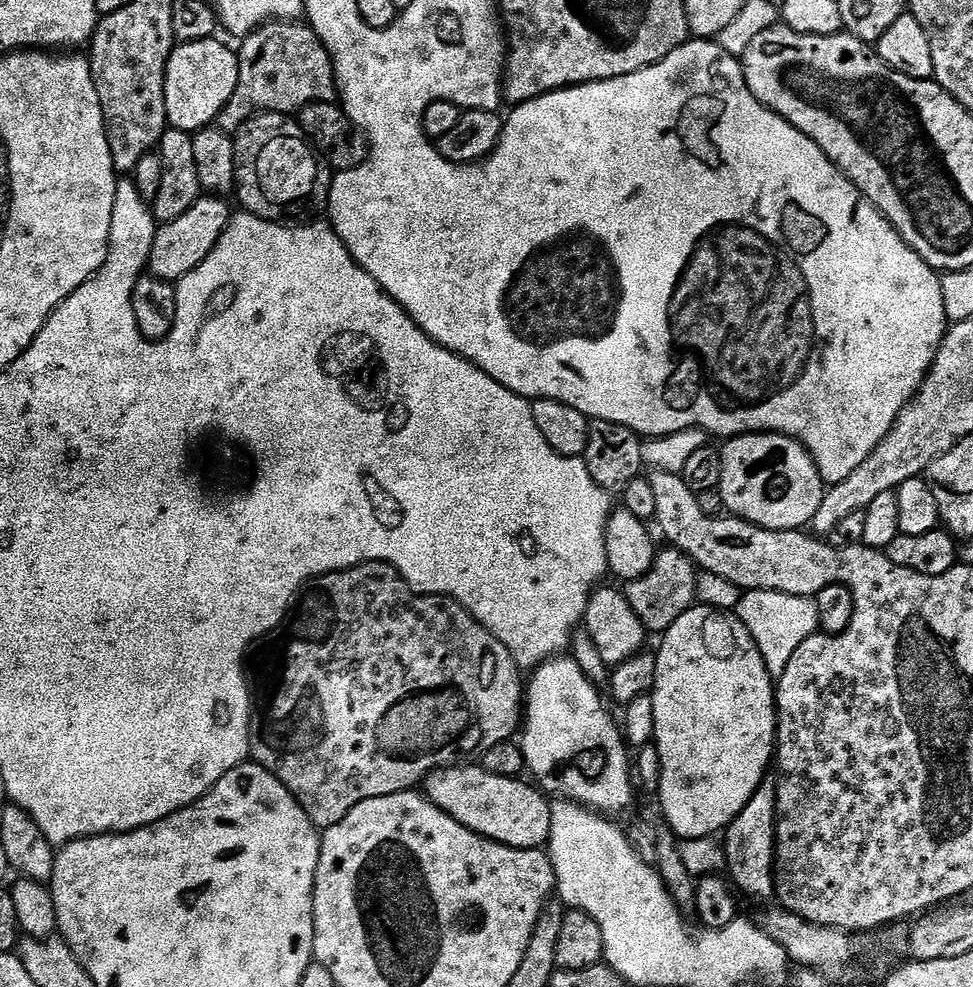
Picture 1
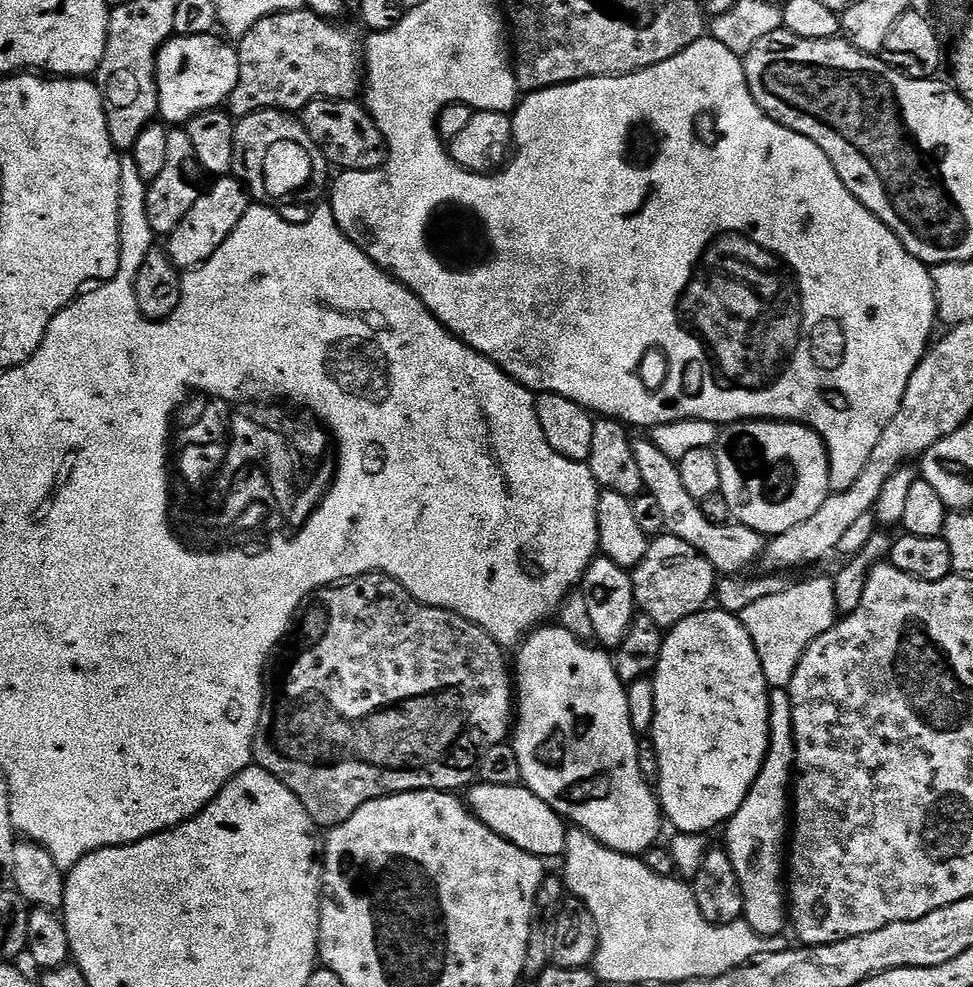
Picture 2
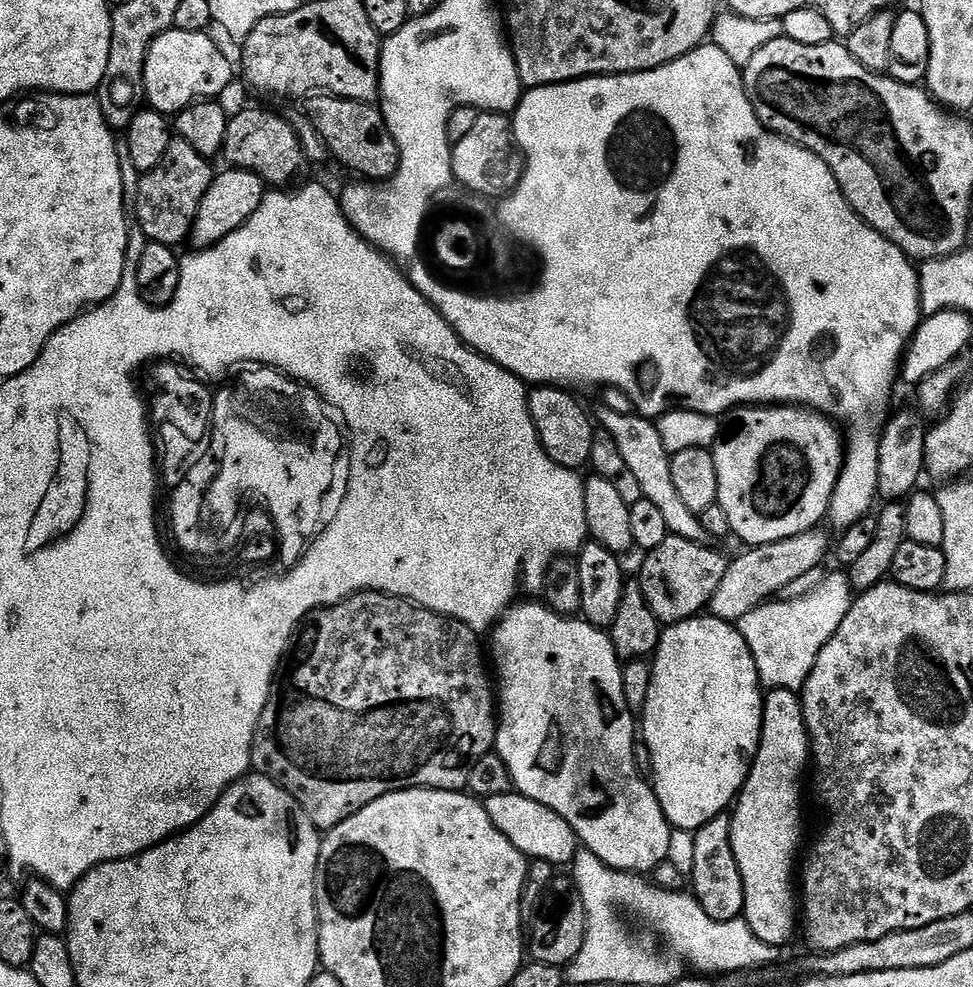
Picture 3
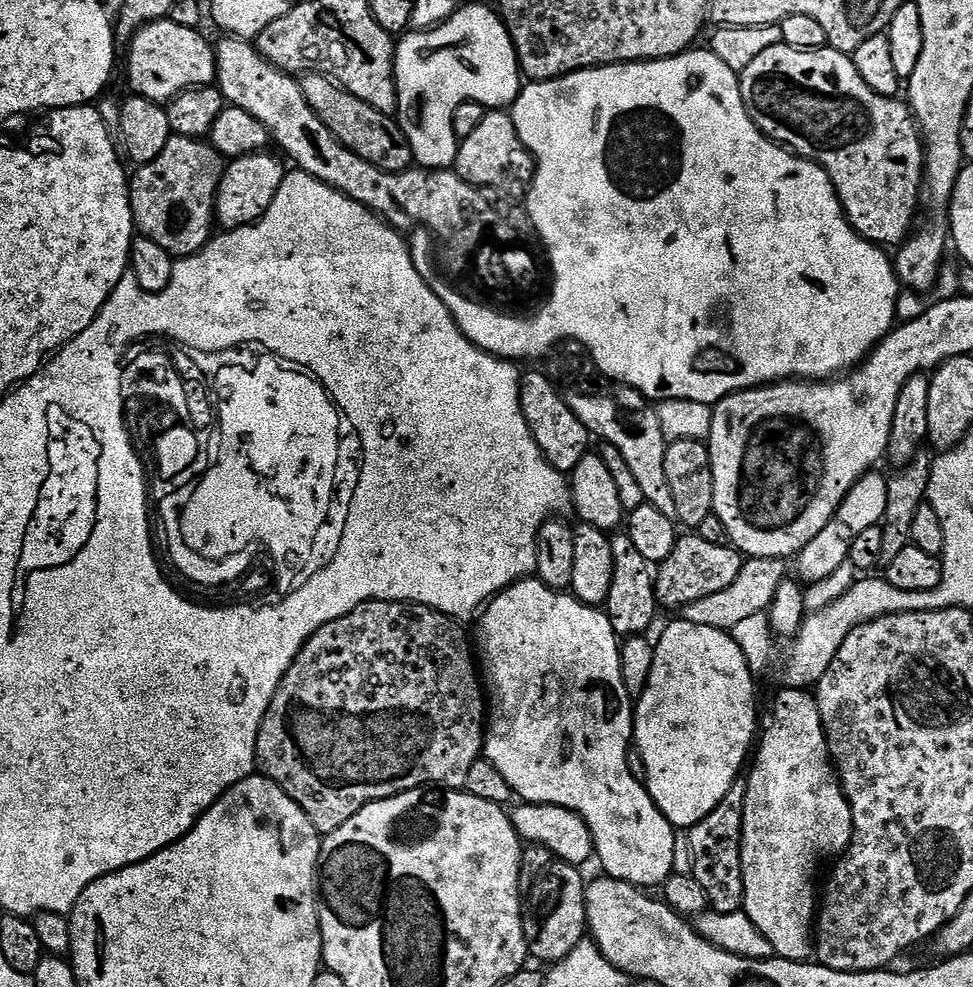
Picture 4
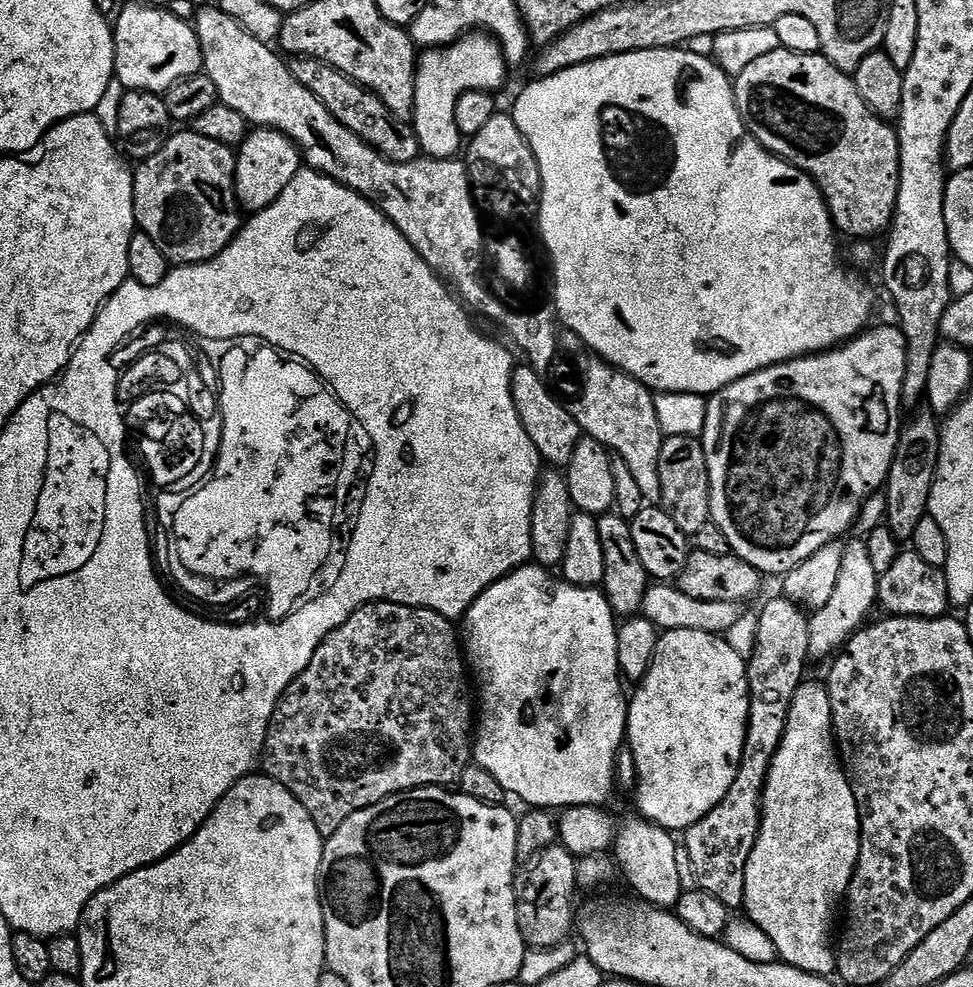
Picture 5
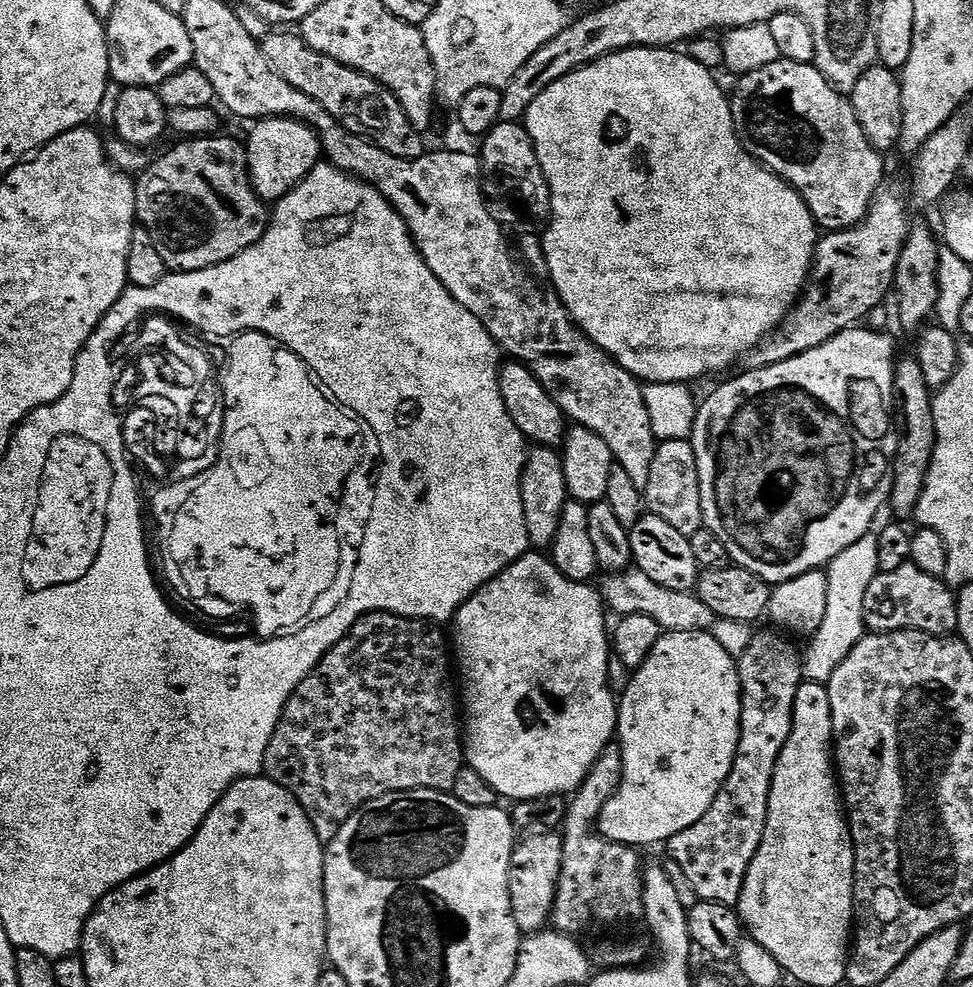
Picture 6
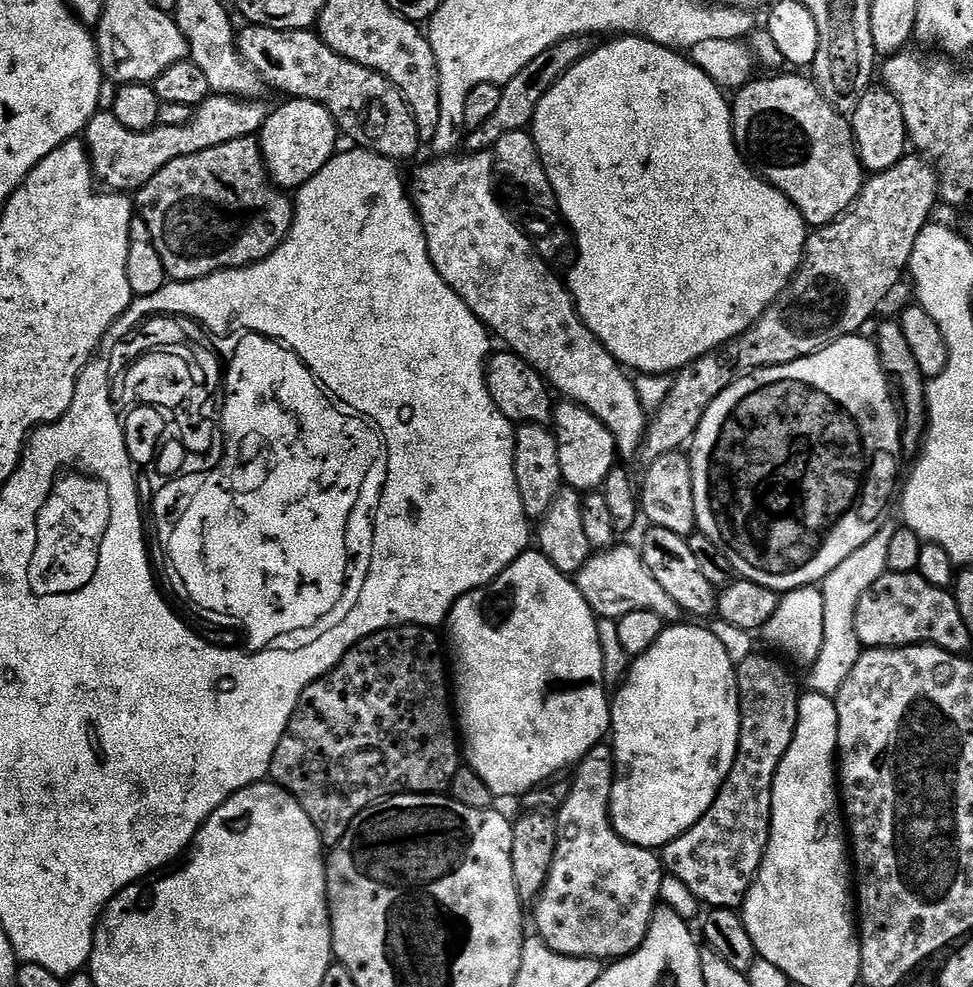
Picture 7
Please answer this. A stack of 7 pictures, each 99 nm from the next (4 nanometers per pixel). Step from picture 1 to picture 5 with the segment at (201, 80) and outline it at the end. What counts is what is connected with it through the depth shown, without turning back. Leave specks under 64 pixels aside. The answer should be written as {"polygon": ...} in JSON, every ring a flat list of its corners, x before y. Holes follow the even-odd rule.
{"polygon":[[128,4,123,8,124,5,114,20,115,79,121,84,121,89,163,94,179,80,201,75,204,55,195,27,189,21,174,18,171,10,164,9,163,12,144,4]]}

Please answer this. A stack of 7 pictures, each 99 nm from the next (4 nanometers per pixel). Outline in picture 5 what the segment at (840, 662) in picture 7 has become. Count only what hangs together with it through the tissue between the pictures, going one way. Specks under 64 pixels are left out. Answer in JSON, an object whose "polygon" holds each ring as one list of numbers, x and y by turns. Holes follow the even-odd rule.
{"polygon":[[856,539,858,540,847,541,844,544,842,570,838,573,838,586,834,586,834,595,830,598,830,602,826,602,826,606,817,608,811,613,808,621,809,657,828,655,831,657,833,653,848,643,849,638,860,631,862,625,869,619,869,617,867,618,868,611,872,607,874,609,877,607,876,591,880,582,874,566,870,563,870,554,866,551,864,540]]}

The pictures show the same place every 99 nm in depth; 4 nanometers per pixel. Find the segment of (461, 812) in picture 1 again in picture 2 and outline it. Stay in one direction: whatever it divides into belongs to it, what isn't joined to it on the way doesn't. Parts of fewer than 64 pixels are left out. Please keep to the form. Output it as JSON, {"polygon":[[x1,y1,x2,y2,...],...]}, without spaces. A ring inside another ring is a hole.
{"polygon":[[476,782,467,789,466,803,470,811,483,824,490,830,494,830,494,834,506,838,506,842,541,858,563,857,568,837,565,821,549,804,542,802,542,798,538,798,530,789,520,784,492,786]]}

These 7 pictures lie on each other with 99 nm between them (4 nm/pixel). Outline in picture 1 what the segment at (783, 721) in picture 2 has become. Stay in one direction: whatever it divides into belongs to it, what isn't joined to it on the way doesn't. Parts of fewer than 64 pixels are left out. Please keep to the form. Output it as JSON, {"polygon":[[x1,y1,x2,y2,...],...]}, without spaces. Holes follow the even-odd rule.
{"polygon":[[765,778,754,798,728,825,722,836,727,875,741,893,756,900,772,900,776,891,776,786]]}

